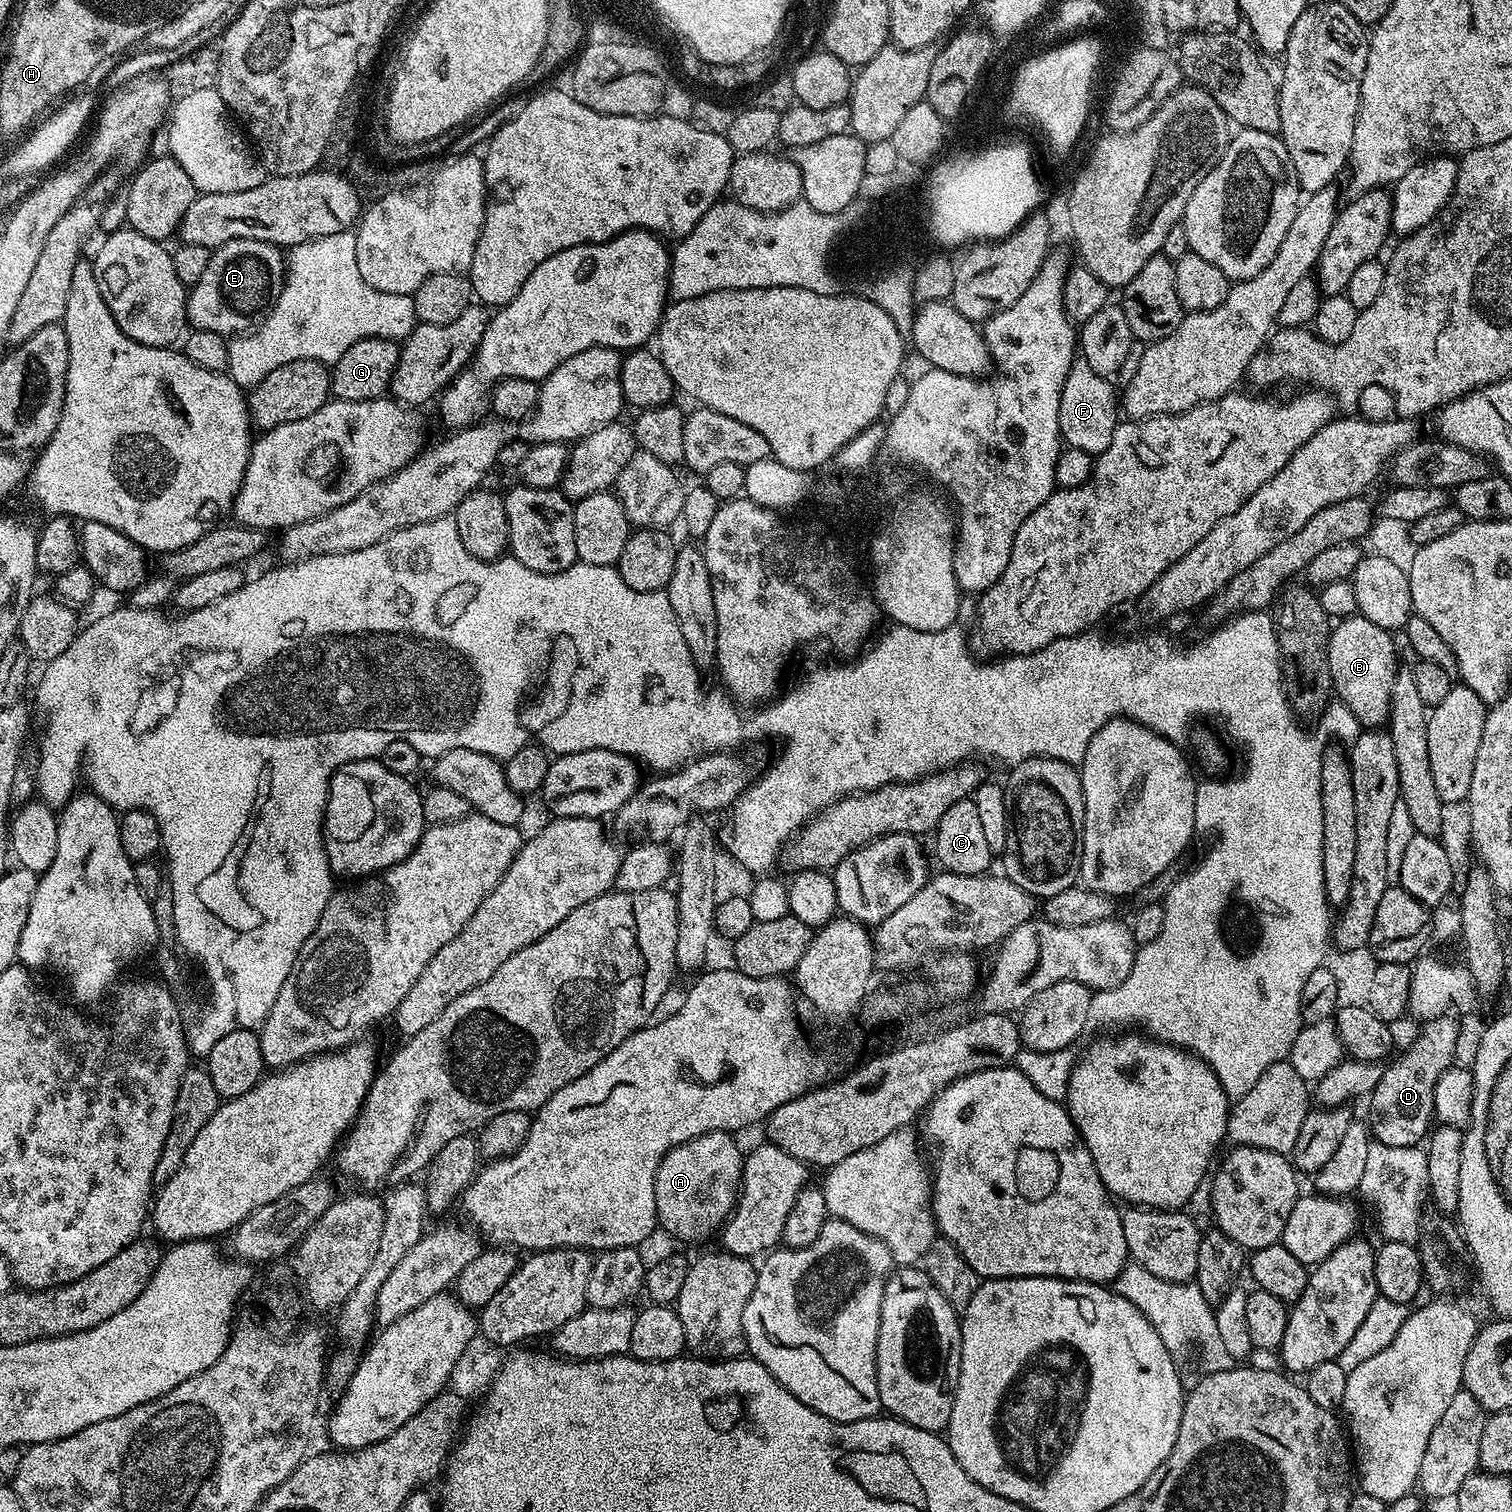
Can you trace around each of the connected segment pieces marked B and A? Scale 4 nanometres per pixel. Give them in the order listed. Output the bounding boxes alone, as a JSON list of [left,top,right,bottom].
[[1328,616,1398,729],[654,1132,745,1240]]

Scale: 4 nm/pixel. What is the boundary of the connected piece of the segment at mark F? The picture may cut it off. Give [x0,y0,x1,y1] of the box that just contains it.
[1059,358,1118,456]

